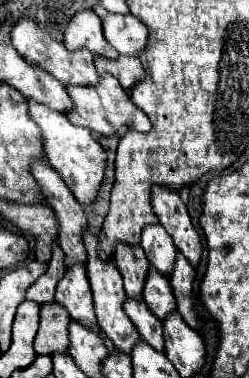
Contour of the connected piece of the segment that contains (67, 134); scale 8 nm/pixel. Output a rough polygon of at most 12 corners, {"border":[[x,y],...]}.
{"border":[[27,99],[45,159],[89,205],[107,159],[89,129]]}

